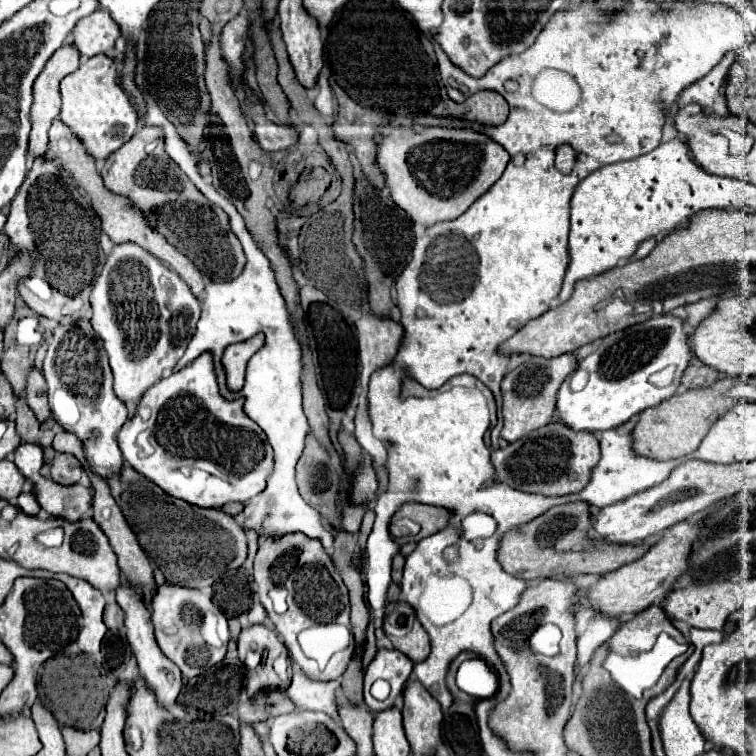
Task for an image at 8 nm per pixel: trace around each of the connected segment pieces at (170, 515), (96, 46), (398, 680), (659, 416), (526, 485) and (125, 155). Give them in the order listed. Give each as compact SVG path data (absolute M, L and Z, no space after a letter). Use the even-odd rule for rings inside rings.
M132 466L122 468L120 488L122 488L122 494L118 496L118 506L120 506L128 526L136 534L136 540L140 542L142 550L156 562L156 566L160 568L160 572L164 574L164 578L170 584L188 586L188 588L212 586L224 572L236 570L244 564L246 554L248 554L246 534L232 516L228 516L216 508L198 508L198 506L186 504L184 500L176 500L176 498L168 496L166 492L162 492L156 484L152 484L144 476L140 476Z
M96 10L90 16L78 20L76 28L72 30L72 46L78 48L80 56L90 58L112 50L118 36L120 28L118 24L114 24L108 12Z
M378 648L378 652L372 658L372 662L368 664L366 676L364 676L364 700L366 700L366 706L372 710L372 714L394 706L394 700L402 694L404 684L408 682L410 674L412 674L412 666L414 666L412 660L408 656L404 656L402 652ZM378 678L390 682L390 688L392 688L390 696L386 700L382 700L382 702L372 698L372 694L370 694L370 686Z
M734 378L716 380L712 386L686 390L684 394L670 396L668 400L644 410L638 418L638 424L632 430L634 452L638 456L648 456L652 460L672 460L694 452L700 446L706 432L710 430L710 426L738 402L734 398L722 398L724 390L728 390L732 384Z
M552 422L538 428L528 438L522 438L506 448L492 452L492 466L496 476L492 482L508 482L520 492L544 494L544 496L566 496L580 492L588 482L592 468L600 462L600 446L594 434L574 432L560 422Z
M142 126L126 144L124 148L116 150L106 162L104 168L100 172L104 186L118 196L126 196L128 200L132 200L132 204L136 206L136 210L140 210L148 224L152 228L156 228L174 248L178 248L180 252L184 252L184 256L188 256L196 268L202 274L208 274L212 280L234 280L246 264L246 256L244 250L238 242L238 238L232 234L230 224L228 224L228 216L222 208L212 206L198 190L196 186L184 176L184 172L180 172L180 168L166 156L164 152L164 140L158 138L160 130L154 126Z

